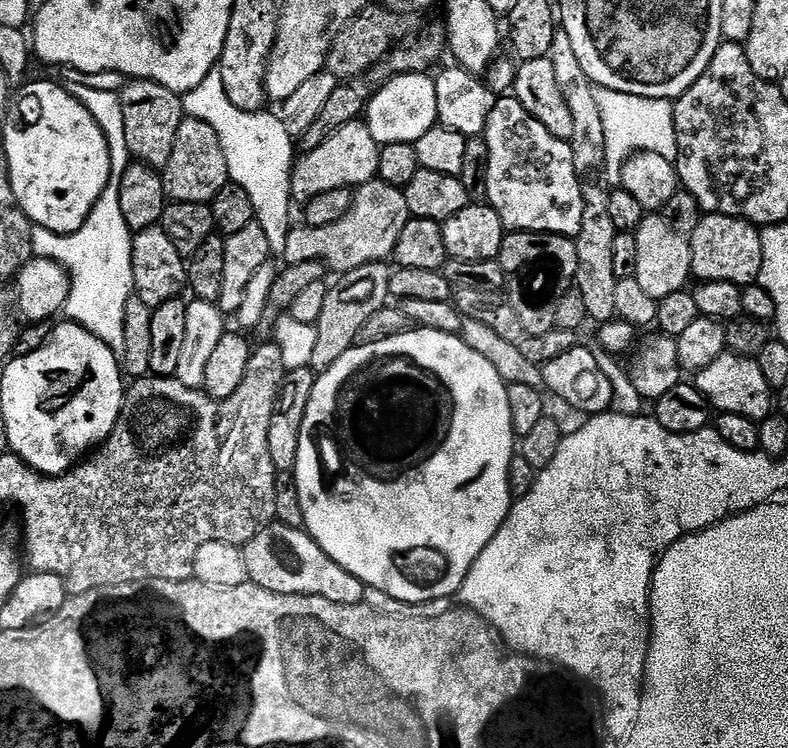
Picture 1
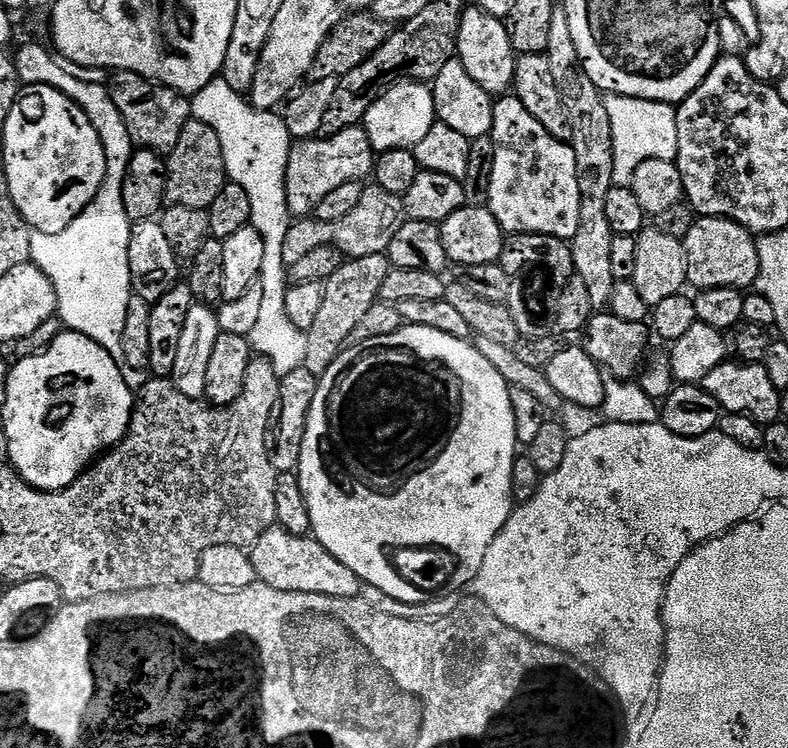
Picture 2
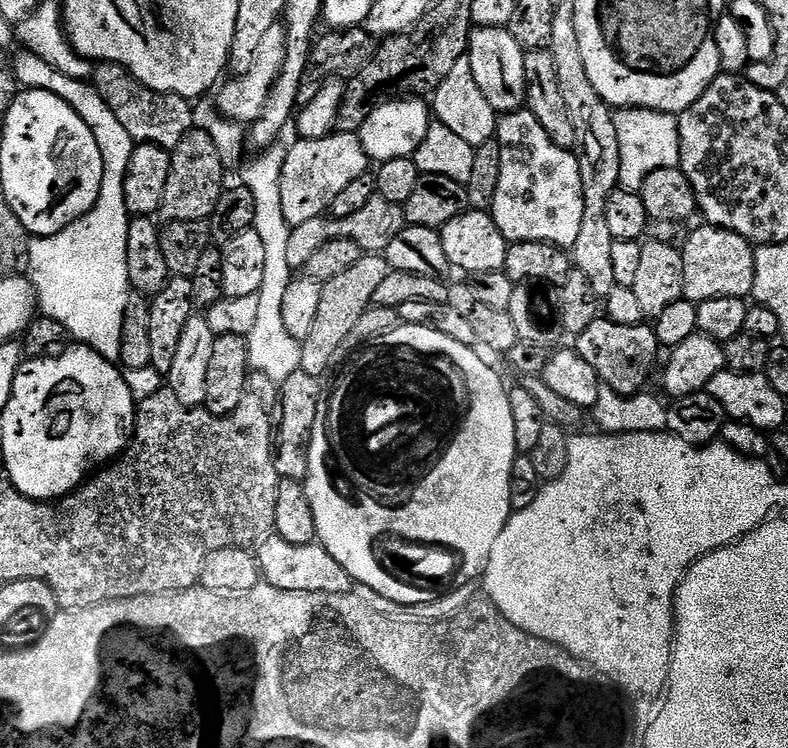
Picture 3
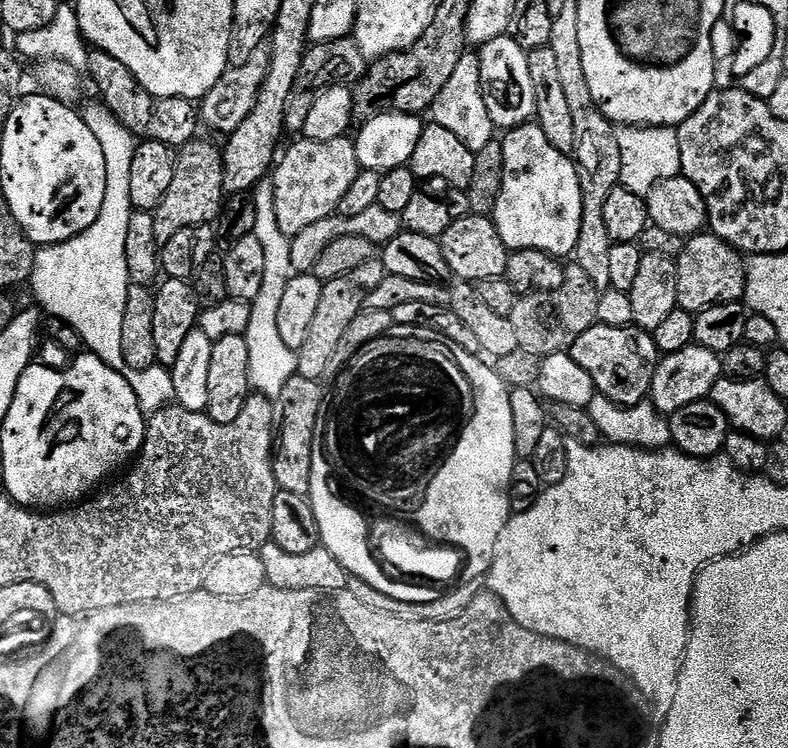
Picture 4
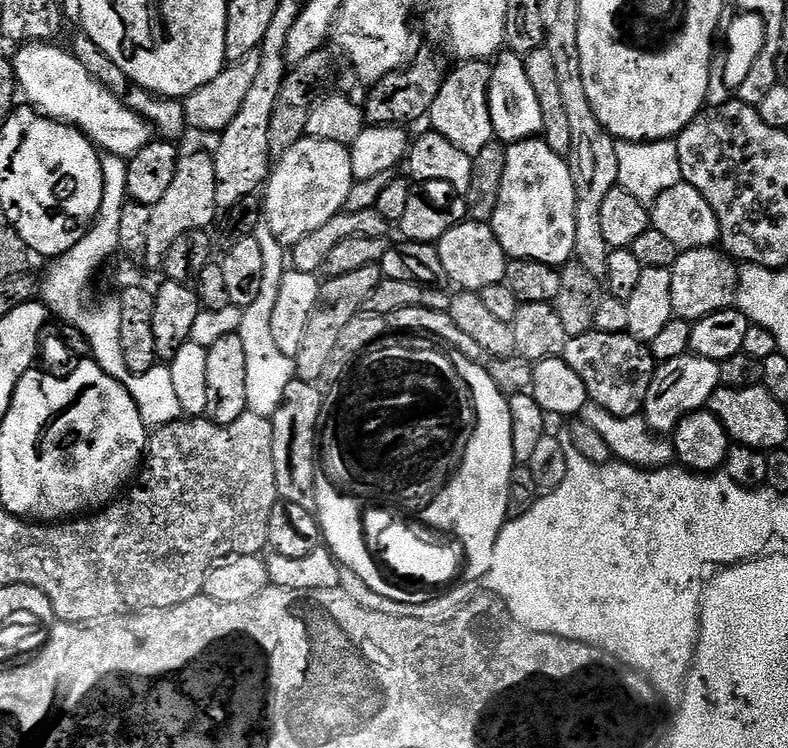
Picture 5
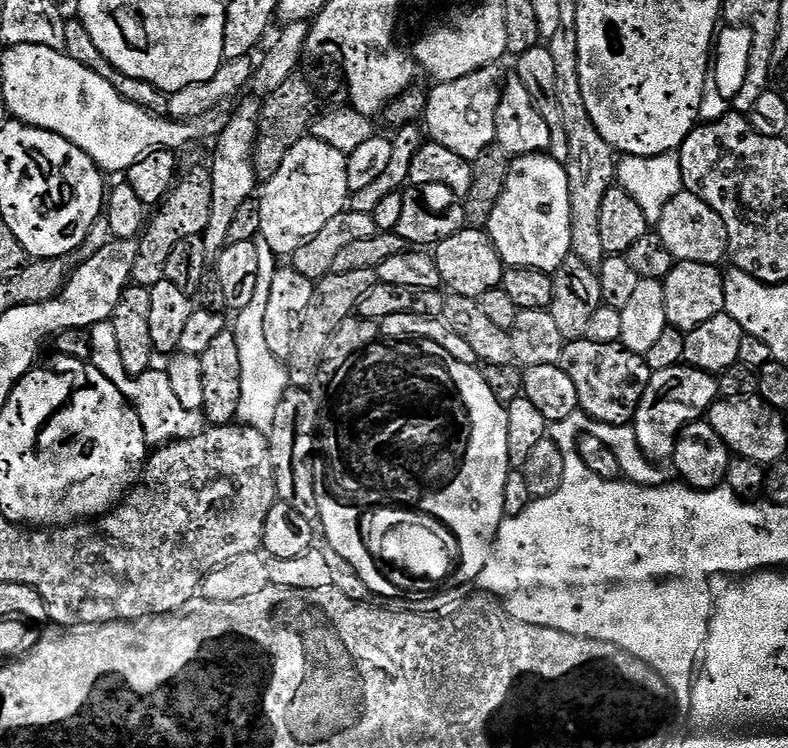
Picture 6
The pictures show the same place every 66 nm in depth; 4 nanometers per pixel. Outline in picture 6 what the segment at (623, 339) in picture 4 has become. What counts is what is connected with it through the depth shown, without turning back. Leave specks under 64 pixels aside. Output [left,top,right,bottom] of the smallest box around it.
[559,339,653,425]

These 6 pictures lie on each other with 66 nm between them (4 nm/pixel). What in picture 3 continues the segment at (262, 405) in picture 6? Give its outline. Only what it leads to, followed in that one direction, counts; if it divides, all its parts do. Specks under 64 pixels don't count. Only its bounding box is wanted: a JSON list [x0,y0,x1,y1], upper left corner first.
[242,142,300,385]

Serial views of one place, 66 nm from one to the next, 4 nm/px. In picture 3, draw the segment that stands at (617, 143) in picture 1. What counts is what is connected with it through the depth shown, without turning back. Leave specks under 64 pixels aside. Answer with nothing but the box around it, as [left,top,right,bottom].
[614,108,680,192]

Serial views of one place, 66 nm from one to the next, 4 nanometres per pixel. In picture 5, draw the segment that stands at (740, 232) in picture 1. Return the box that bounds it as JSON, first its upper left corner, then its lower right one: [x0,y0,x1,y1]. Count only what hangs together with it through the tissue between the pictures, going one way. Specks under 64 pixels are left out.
[670,247,740,322]

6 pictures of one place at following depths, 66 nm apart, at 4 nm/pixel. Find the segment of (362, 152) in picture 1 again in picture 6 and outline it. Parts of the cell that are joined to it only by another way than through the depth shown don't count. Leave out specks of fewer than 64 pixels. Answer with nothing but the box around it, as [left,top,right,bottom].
[258,134,349,258]

